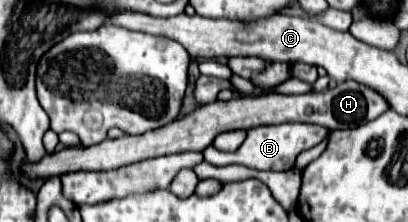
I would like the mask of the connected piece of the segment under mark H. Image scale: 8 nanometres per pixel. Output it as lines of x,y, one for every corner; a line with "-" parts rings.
344,81
338,83
334,89
326,89
324,93
304,93
304,95
262,95
262,97
244,97
244,99
232,99
228,103
214,101
210,105
202,105
194,111
190,111
186,117
178,117
172,123
158,127
154,131
146,131
142,135
124,135
120,139
104,139
98,145
92,147
68,147
58,153
46,155
38,163
26,163
22,169
28,173
28,177
52,177
62,175
68,171
106,171
106,169
118,169
130,163
138,163
144,159
160,157
160,155
172,155
182,151
204,151
218,133
222,131
234,131
234,129
252,129
260,125
272,125
272,123
286,123
286,121
300,121
300,123
316,123
324,125
330,131
334,129
350,129
358,127
366,121
376,119
382,115
390,105
386,99
356,81

